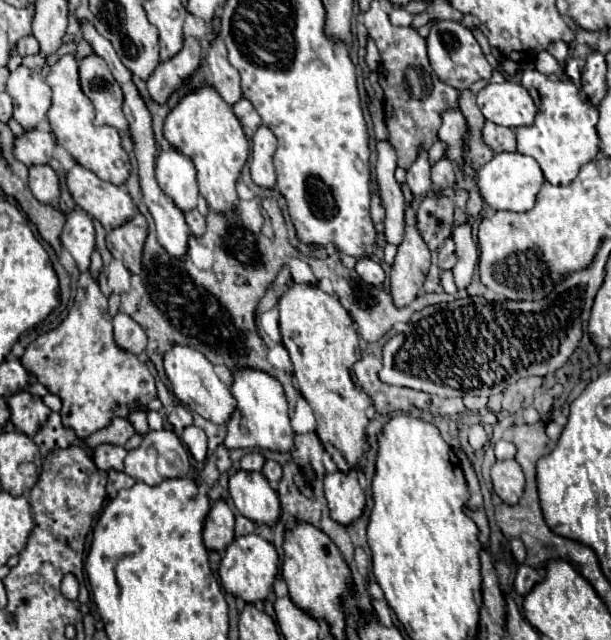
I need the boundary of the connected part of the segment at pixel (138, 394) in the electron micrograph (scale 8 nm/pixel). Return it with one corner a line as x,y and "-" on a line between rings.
88,271
80,273
74,307
62,325
30,343
20,361
50,393
62,399
62,425
72,429
78,439
106,427
114,415
128,417
134,401
146,405
156,397
154,377
146,363
114,343
108,299

